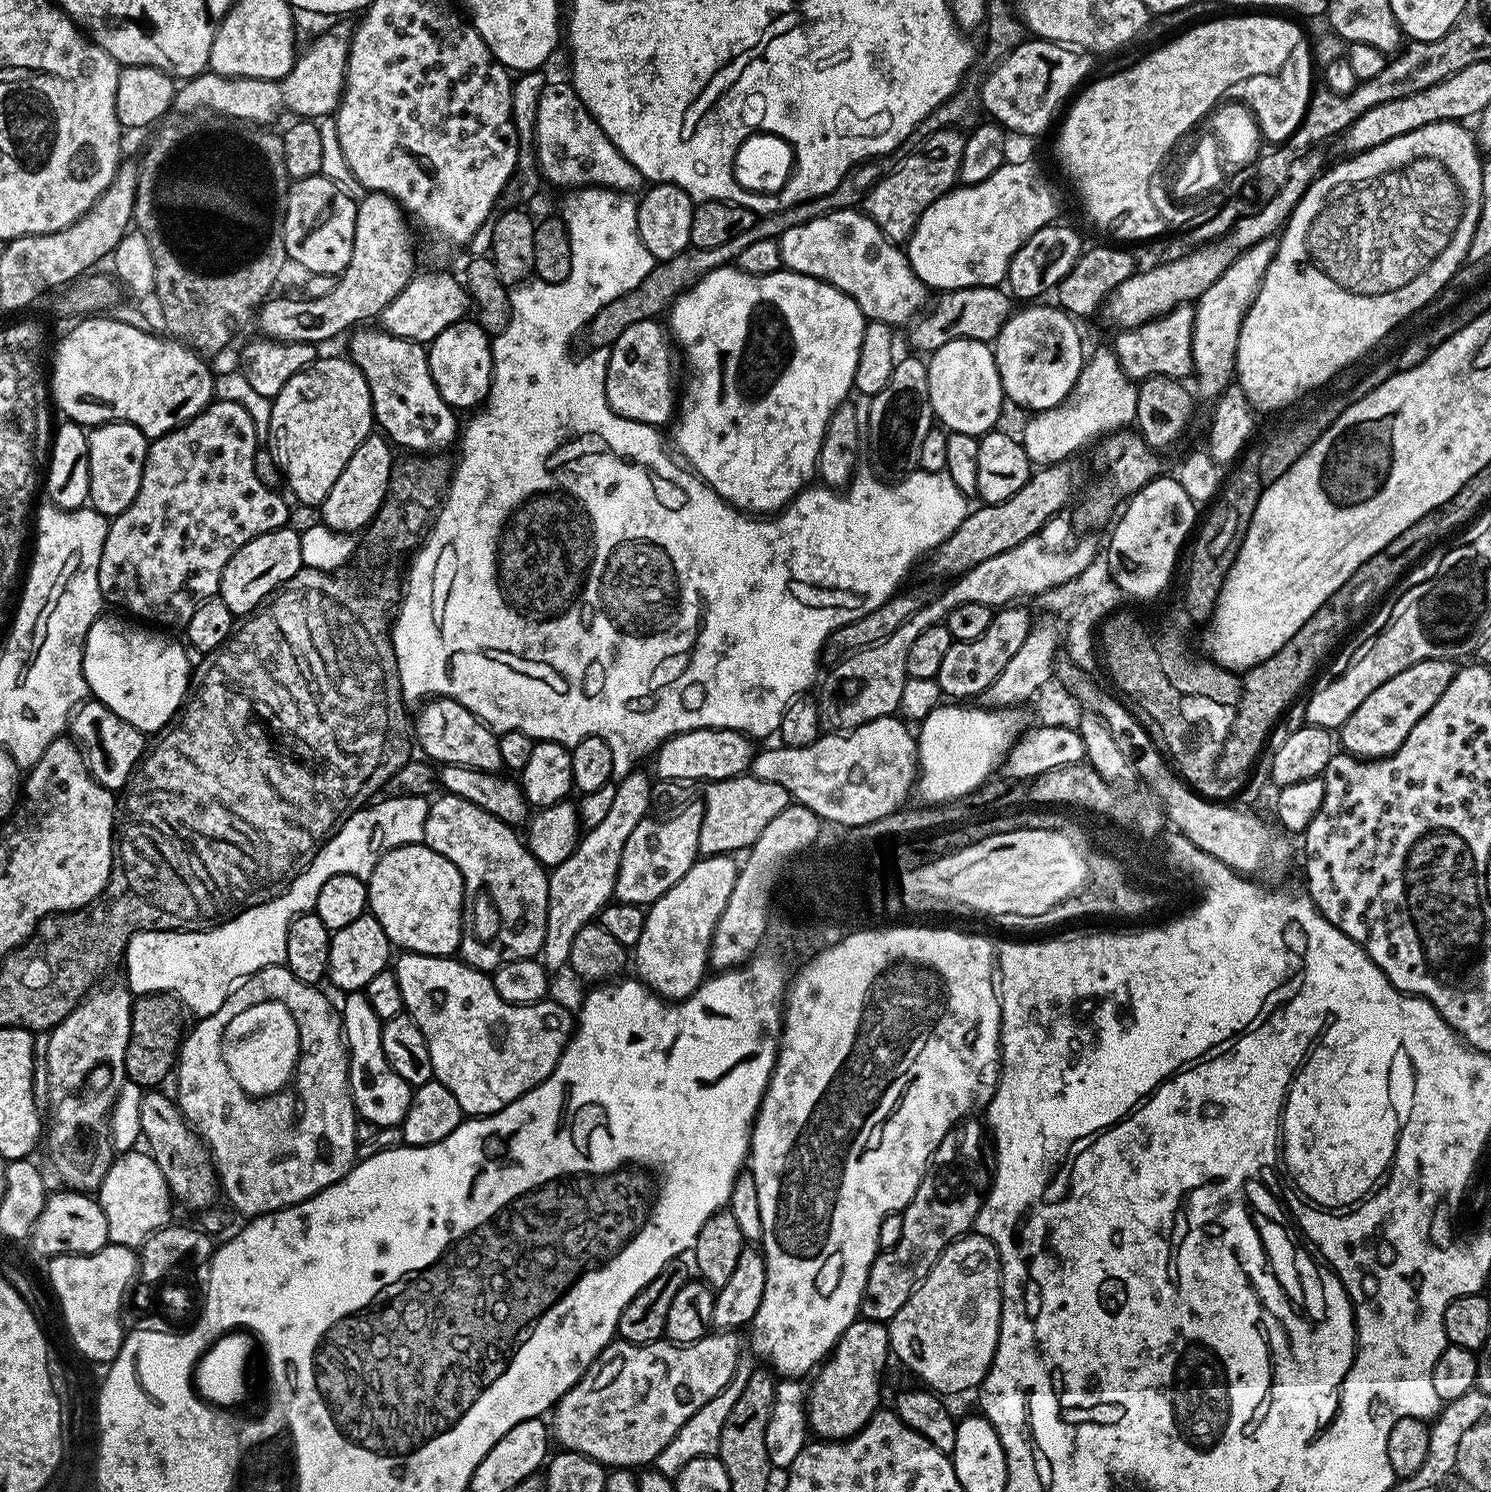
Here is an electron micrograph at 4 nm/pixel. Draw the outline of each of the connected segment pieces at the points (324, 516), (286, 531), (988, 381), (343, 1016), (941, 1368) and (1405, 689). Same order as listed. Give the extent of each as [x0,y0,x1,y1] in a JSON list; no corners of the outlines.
[[318,434,394,534],[218,526,302,618],[926,341,1006,438],[339,991,414,1129],[886,1234,1000,1394],[1338,660,1457,760]]

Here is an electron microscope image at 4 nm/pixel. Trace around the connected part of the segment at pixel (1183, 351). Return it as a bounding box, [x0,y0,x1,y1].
[1126,303,1194,382]

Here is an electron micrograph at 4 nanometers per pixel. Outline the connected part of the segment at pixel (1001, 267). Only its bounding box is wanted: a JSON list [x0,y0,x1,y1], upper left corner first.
[906,162,1056,290]

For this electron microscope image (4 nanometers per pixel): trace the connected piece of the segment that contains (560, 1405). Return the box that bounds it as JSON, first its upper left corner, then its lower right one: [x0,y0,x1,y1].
[550,1330,742,1470]

